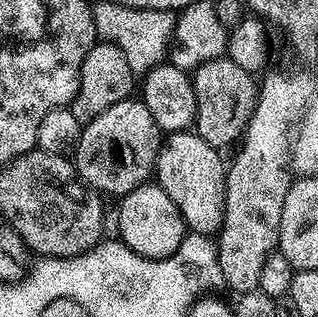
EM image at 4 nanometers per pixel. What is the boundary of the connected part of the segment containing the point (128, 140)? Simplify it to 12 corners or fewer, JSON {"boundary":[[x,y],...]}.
{"boundary":[[144,101],[84,122],[77,176],[120,199],[154,176],[162,140]]}

